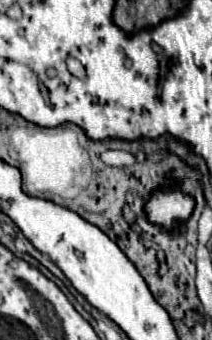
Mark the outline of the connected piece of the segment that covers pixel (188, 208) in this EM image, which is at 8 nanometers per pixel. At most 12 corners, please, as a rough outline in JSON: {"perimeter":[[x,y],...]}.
{"perimeter":[[176,189],[156,191],[146,203],[164,229],[186,221],[194,201]]}

